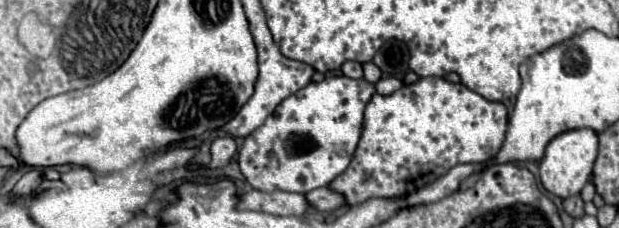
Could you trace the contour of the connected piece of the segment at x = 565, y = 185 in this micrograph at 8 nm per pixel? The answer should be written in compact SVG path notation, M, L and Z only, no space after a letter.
M588 128L570 130L570 132L556 136L546 146L546 154L540 162L540 182L542 182L542 186L558 198L570 198L570 196L580 194L584 184L592 176L596 154L598 154L598 136L596 136L596 132L592 132Z

